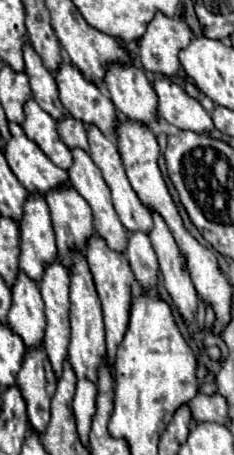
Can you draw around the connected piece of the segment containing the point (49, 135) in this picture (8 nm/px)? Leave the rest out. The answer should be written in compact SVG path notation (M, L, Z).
M34 100L26 102L24 106L26 120L22 124L26 136L38 144L38 148L62 170L68 170L72 166L72 152L70 148L60 140L56 130L56 120L48 116Z

